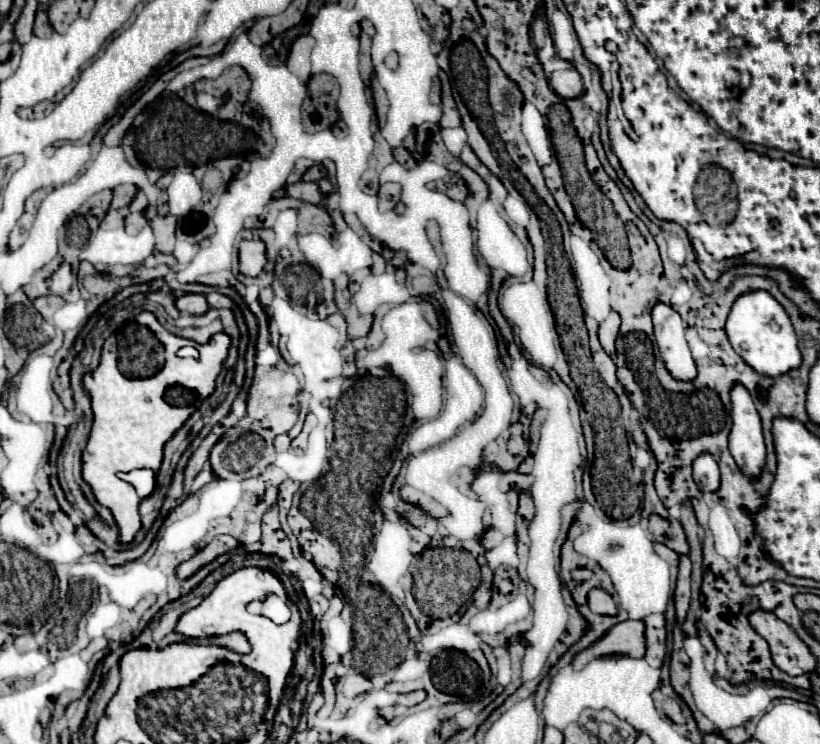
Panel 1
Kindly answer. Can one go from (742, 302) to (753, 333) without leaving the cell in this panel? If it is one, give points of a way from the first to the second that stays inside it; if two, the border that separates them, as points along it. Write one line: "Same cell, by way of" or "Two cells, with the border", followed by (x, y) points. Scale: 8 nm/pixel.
Same cell, by way of (748, 318)

